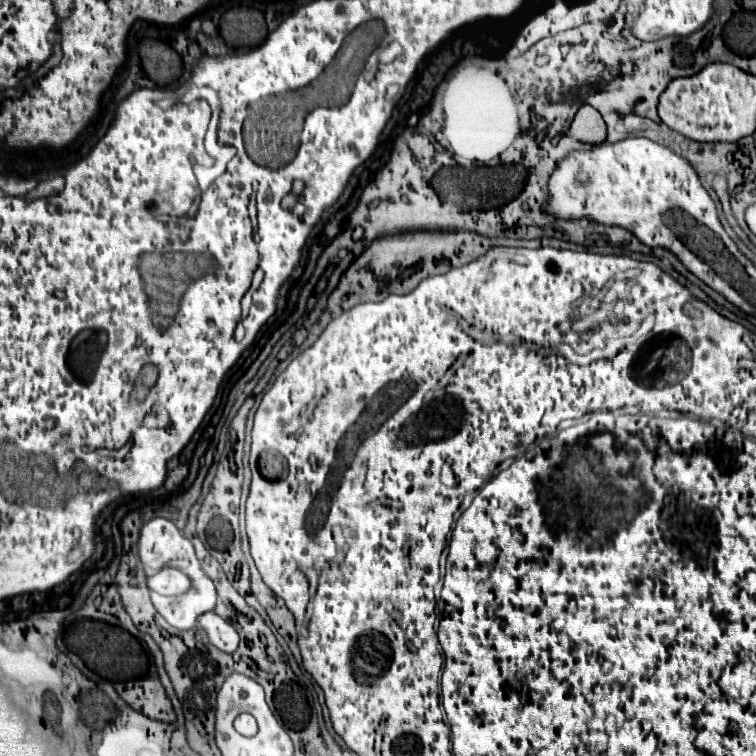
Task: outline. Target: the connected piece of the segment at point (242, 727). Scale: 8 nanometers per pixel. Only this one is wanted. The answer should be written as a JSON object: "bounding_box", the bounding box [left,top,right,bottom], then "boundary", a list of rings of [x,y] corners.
{"bounding_box":[234,714,258,736],"boundary":[[[238,714],[236,716],[236,720],[234,720],[234,728],[236,728],[236,732],[240,732],[242,736],[256,736],[256,732],[258,732],[258,722],[256,722],[256,718],[252,716],[252,714]]]}

